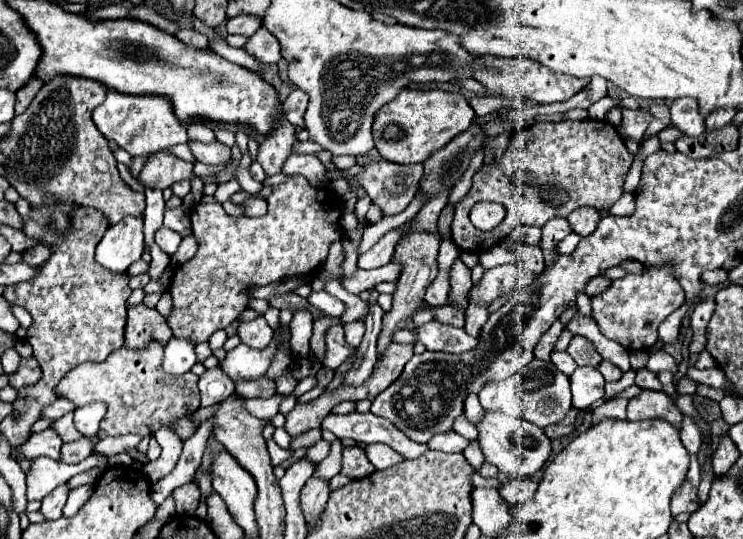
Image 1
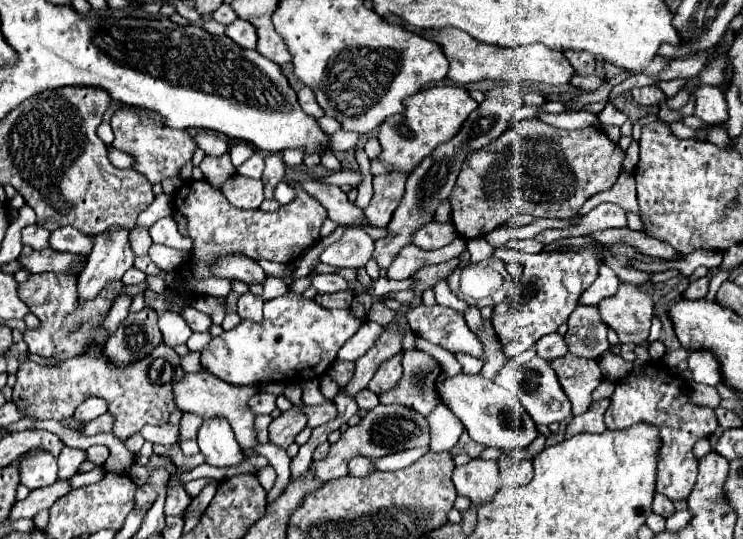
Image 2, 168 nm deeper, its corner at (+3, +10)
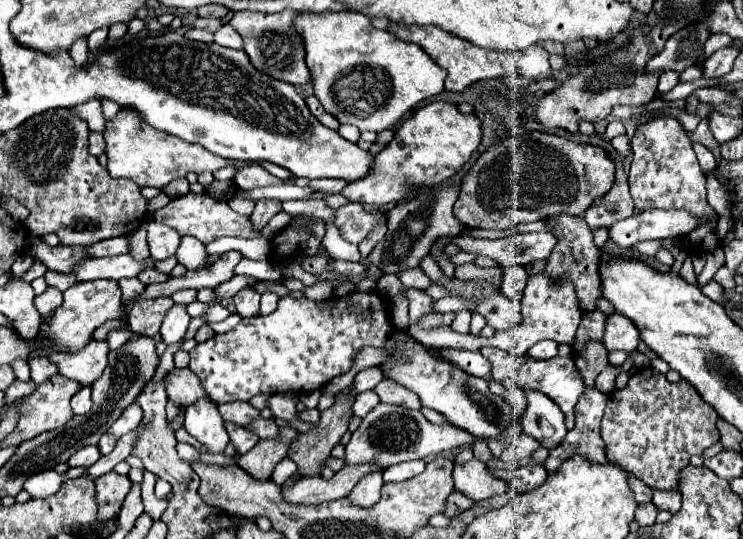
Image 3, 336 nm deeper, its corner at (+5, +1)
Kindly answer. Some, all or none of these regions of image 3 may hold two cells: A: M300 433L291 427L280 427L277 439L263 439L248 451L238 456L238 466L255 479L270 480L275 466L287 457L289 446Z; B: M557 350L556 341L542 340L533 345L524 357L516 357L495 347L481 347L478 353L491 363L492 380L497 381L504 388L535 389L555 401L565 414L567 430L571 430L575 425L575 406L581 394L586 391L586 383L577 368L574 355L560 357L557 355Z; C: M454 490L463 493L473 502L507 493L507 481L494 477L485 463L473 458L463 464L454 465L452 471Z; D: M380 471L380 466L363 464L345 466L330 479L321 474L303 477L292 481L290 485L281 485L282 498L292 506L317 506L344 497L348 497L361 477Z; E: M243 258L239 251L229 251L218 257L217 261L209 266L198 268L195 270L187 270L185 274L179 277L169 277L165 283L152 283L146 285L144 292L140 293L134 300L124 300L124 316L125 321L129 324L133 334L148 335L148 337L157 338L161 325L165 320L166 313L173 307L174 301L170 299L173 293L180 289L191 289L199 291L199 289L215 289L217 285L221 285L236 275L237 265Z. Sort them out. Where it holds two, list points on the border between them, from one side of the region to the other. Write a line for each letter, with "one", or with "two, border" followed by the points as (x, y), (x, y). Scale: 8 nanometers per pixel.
A: one
B: two, border (527, 355), (537, 359), (557, 356)
C: one
D: one
E: two, border (169, 297), (160, 296), (157, 298), (140, 299), (125, 317)

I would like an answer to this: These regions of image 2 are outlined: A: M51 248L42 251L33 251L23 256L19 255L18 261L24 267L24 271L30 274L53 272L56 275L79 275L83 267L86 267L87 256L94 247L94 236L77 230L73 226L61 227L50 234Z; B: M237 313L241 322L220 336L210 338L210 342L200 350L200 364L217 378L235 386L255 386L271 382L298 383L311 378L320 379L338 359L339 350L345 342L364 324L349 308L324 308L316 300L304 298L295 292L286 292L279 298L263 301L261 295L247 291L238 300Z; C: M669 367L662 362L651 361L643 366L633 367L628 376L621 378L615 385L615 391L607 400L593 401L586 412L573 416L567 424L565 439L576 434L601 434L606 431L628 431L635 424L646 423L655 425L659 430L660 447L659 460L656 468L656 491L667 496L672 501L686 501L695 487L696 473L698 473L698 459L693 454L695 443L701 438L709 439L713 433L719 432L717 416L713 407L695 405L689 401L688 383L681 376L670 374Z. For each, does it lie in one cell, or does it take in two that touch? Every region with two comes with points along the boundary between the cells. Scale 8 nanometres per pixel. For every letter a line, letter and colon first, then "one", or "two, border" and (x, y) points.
A: two, border (50, 248), (58, 251), (78, 252), (86, 256)
B: two, border (264, 302), (261, 318), (258, 320), (241, 319)
C: two, border (608, 399), (606, 410), (603, 413), (603, 423), (606, 430)

